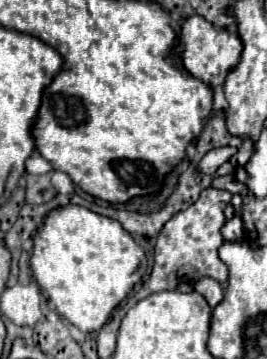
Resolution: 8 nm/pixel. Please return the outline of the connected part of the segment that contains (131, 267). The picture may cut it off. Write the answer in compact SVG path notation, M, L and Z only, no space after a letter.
M67 204L51 210L33 234L29 268L33 280L55 304L59 316L89 334L107 324L113 308L145 272L145 262L145 252L117 220L83 206Z

